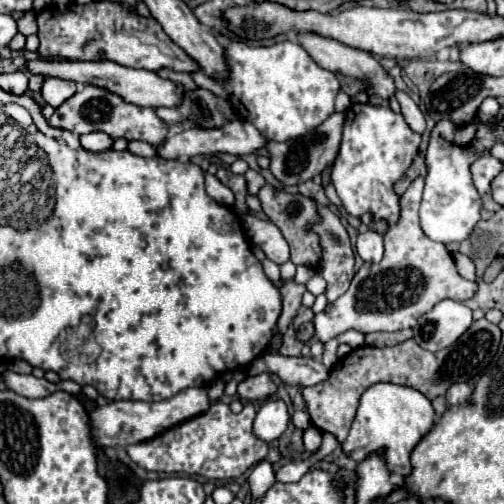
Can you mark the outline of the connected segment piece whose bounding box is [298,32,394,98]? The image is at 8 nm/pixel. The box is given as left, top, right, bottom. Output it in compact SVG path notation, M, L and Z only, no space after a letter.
M300 32L298 34L298 42L304 46L304 50L310 54L310 58L324 70L330 70L330 72L340 72L344 76L352 76L352 78L360 78L360 80L366 80L368 86L372 88L372 94L376 96L382 96L382 98L390 98L394 94L394 82L392 78L382 70L382 66L378 64L376 56L364 52L364 50L356 50L356 48L350 48L338 40L332 40L332 38L324 38L320 34L314 34L314 32Z

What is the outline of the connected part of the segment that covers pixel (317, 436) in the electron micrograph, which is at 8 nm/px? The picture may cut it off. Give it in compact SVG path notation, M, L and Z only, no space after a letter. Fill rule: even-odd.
M310 426L306 432L304 432L304 446L308 452L316 452L320 448L320 442L322 442L322 434L316 426Z

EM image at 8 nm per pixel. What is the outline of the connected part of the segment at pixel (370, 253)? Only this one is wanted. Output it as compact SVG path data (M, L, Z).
M374 230L358 234L356 248L358 248L358 254L362 256L362 260L366 260L366 262L382 260L382 256L384 256L384 236L380 232L374 232Z

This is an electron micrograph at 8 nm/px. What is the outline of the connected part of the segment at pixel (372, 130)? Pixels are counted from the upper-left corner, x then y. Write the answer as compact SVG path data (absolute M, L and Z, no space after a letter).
M354 104L346 108L342 146L332 166L332 182L338 198L348 214L362 216L372 212L374 218L386 218L390 224L400 214L400 198L394 192L394 182L410 168L420 146L420 134L412 132L402 114L382 106Z

